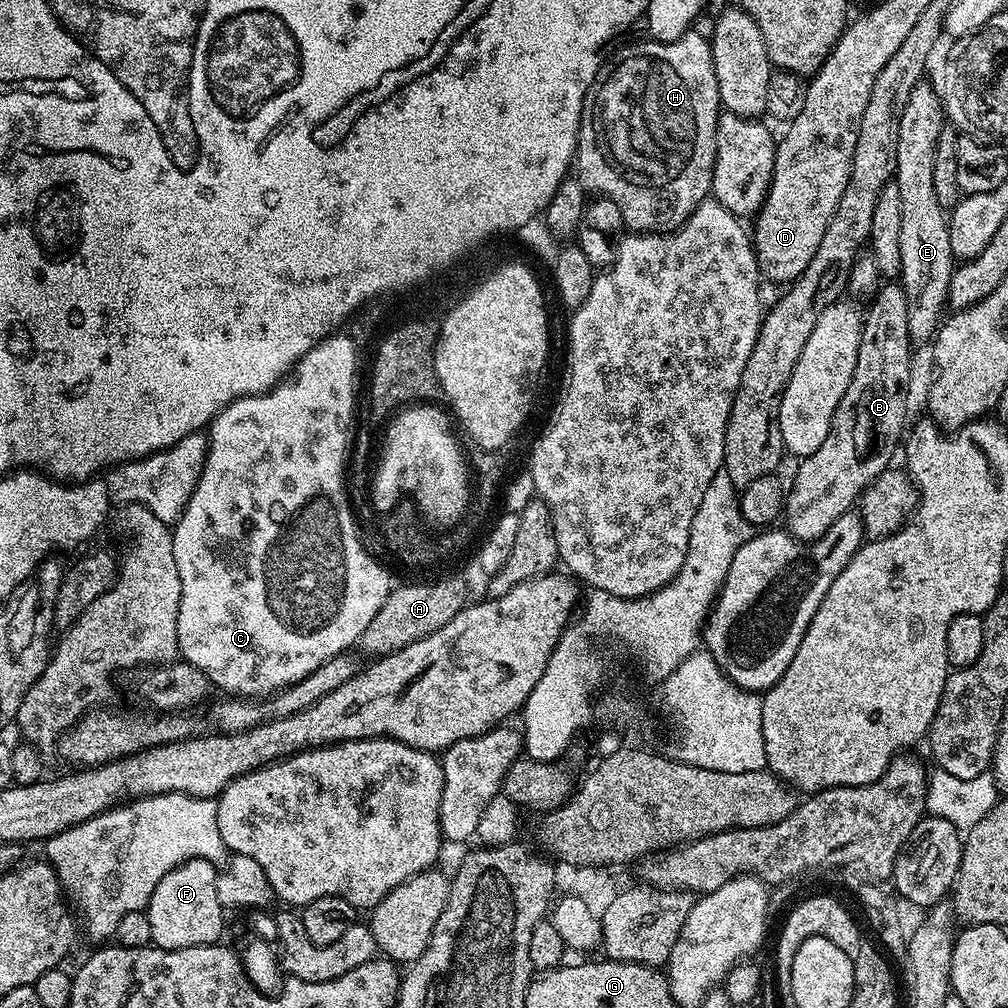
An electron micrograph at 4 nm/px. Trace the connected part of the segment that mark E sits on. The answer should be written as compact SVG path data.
M928 82L914 86L906 110L902 112L902 123L898 126L898 162L894 182L902 197L902 266L898 283L906 290L906 326L913 341L931 341L942 323L948 303L948 283L954 271L954 257L950 250L950 230L946 210L934 195L934 150L938 146L938 134L946 127L942 96Z

